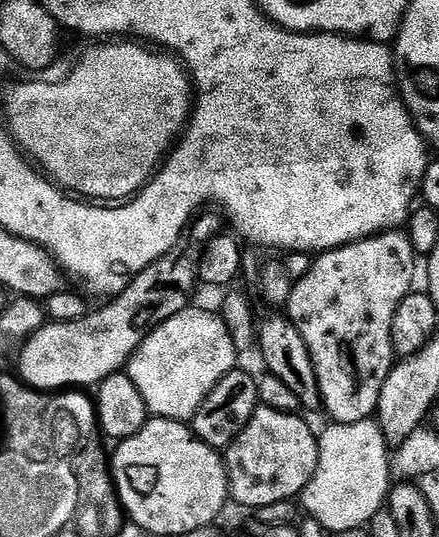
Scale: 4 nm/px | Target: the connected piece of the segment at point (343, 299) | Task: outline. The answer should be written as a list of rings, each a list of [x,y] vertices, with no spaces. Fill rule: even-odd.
[[[394,230],[382,232],[380,236],[367,236],[364,240],[356,240],[354,244],[344,244],[341,248],[332,248],[330,252],[320,253],[310,263],[307,274],[292,285],[290,290],[290,300],[287,305],[287,317],[298,328],[299,334],[306,343],[310,352],[311,362],[314,364],[315,374],[318,376],[318,386],[321,391],[321,402],[324,411],[329,411],[329,420],[338,424],[350,424],[351,422],[363,422],[370,419],[376,413],[377,403],[383,390],[383,382],[387,382],[389,372],[395,363],[395,353],[393,350],[393,319],[395,310],[403,302],[403,298],[414,291],[413,271],[417,268],[419,257],[413,251],[413,244],[409,241],[408,235],[404,231]]]

